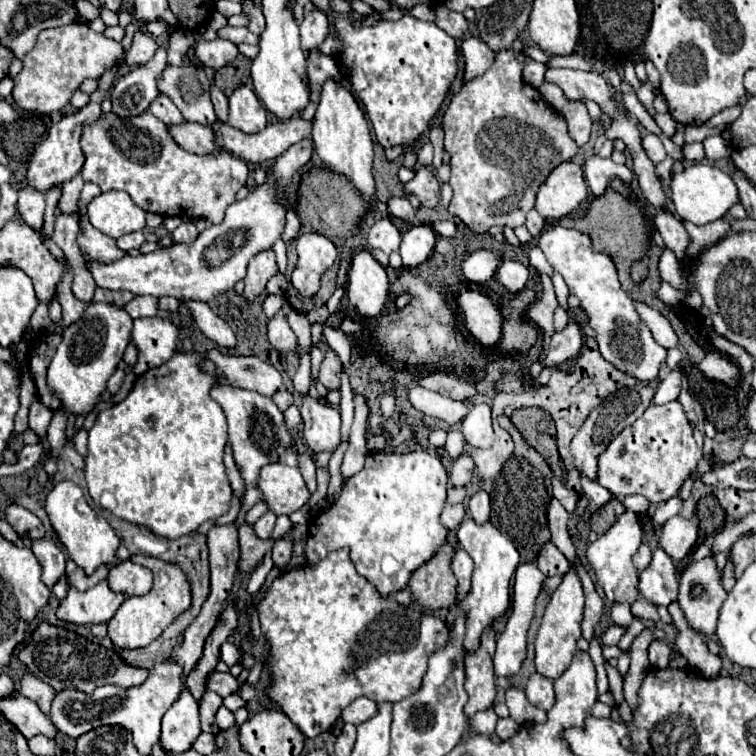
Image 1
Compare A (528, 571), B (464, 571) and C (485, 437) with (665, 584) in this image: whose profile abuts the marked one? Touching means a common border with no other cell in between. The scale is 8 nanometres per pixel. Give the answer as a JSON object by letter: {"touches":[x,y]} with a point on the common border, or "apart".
{"A":"apart","B":"apart","C":"apart"}

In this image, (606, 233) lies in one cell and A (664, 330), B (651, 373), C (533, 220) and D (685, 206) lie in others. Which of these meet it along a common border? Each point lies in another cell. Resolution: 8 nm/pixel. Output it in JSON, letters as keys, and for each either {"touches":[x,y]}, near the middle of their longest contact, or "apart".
{"A":{"touches":[663,316]},"B":{"touches":[600,252]},"C":"apart","D":"apart"}

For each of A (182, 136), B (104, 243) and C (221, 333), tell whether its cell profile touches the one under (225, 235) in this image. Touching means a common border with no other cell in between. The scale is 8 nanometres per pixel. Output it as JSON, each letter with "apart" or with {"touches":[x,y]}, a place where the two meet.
{"A":"apart","B":{"touches":[106,263]},"C":{"touches":[195,300]}}

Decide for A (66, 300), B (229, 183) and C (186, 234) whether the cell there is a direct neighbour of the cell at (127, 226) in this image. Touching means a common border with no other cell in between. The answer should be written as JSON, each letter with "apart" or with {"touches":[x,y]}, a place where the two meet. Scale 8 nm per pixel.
{"A":"apart","B":{"touches":[129,197]},"C":"apart"}

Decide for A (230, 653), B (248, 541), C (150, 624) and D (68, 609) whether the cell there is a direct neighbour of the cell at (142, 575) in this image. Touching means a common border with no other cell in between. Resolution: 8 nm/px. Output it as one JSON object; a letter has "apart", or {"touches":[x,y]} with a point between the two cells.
{"A":"apart","B":"apart","C":{"touches":[152,578]},"D":{"touches":[114,590]}}

